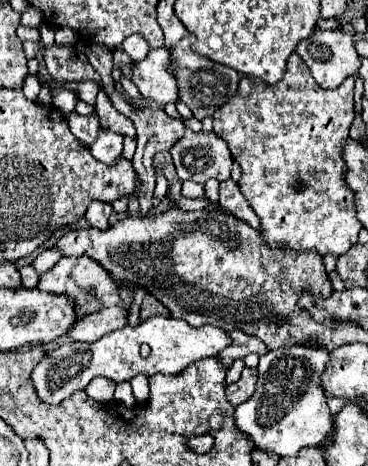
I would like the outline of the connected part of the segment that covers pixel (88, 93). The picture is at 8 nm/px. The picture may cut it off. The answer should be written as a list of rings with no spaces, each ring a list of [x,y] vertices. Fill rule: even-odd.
[[[85,80],[85,82],[75,82],[75,84],[65,84],[65,88],[71,88],[71,90],[77,90],[79,92],[79,98],[83,102],[89,102],[89,104],[95,104],[95,80]]]

